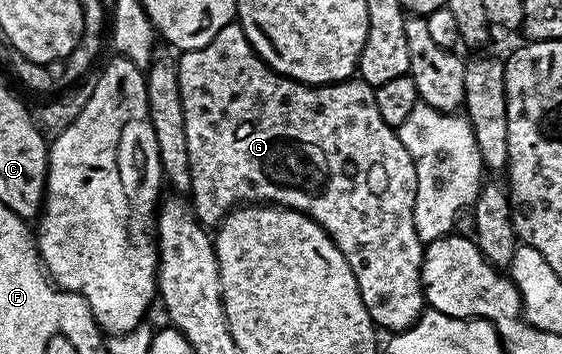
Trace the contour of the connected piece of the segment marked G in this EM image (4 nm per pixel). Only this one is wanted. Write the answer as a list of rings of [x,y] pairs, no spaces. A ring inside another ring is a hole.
[[[234,23],[223,27],[207,47],[186,49],[176,58],[175,64],[179,75],[179,95],[183,103],[183,123],[187,127],[187,155],[191,155],[191,204],[193,214],[206,227],[220,226],[226,215],[242,205],[268,203],[281,205],[284,209],[294,209],[307,214],[315,223],[328,231],[329,237],[339,247],[343,259],[351,267],[355,275],[355,283],[359,287],[359,295],[363,295],[363,303],[371,315],[374,326],[382,330],[389,329],[393,333],[402,333],[420,319],[425,312],[425,292],[421,289],[421,261],[425,257],[425,245],[415,231],[415,191],[417,176],[415,163],[411,155],[407,155],[407,147],[397,137],[394,126],[383,123],[383,115],[379,115],[379,107],[375,107],[375,88],[366,81],[350,79],[335,81],[331,85],[304,85],[302,81],[293,81],[276,73],[268,63],[256,53],[241,30],[240,24]]]

